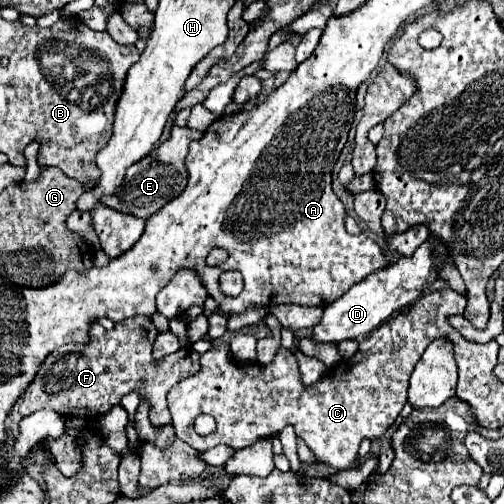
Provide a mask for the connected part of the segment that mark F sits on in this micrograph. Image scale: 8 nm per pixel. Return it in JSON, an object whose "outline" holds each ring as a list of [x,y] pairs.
{"outline":[[[149,317],[125,319],[121,323],[115,323],[111,331],[107,331],[99,323],[93,323],[89,331],[91,341],[87,345],[63,345],[43,361],[33,383],[17,401],[19,413],[31,415],[37,409],[53,409],[63,417],[83,415],[89,419],[97,419],[113,405],[117,405],[125,393],[139,389],[139,393],[151,403],[151,423],[169,423],[171,415],[167,409],[167,391],[181,379],[191,377],[199,371],[201,355],[193,349],[179,349],[163,361],[155,361],[151,357],[155,335],[157,329],[153,327]]]}

